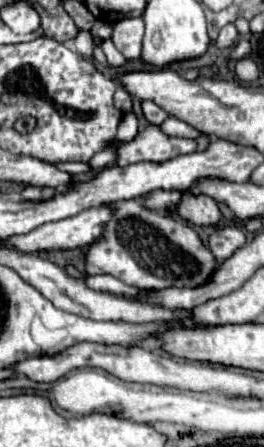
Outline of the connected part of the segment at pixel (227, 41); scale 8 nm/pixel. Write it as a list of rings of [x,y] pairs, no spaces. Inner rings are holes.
[[[227,24],[227,26],[223,26],[223,28],[221,28],[221,32],[219,32],[219,36],[217,36],[215,44],[217,44],[217,48],[221,48],[221,50],[231,48],[231,46],[235,46],[235,44],[237,44],[237,36],[239,36],[237,28],[235,28],[233,24]]]

